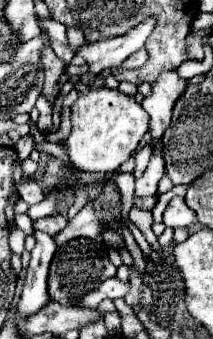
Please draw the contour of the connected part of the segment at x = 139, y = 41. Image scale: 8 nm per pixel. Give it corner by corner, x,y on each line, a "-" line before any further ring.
147,19
127,31
125,35
113,37
113,39
99,39
95,43
85,43
77,49
77,55
80,55
89,65
89,75
97,75
103,69
111,69
113,65
123,63
129,55
139,51
149,33
153,31
155,19

